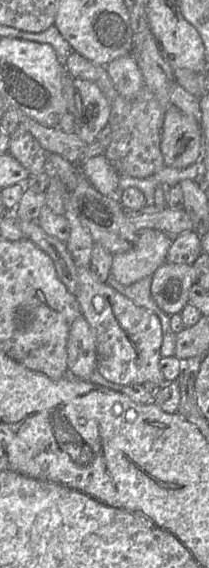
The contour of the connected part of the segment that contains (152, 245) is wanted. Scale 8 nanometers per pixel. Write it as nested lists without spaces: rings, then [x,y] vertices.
[[[155,229],[138,230],[133,248],[113,255],[110,273],[122,285],[130,285],[152,276],[159,266],[167,262],[173,237],[176,236]]]

